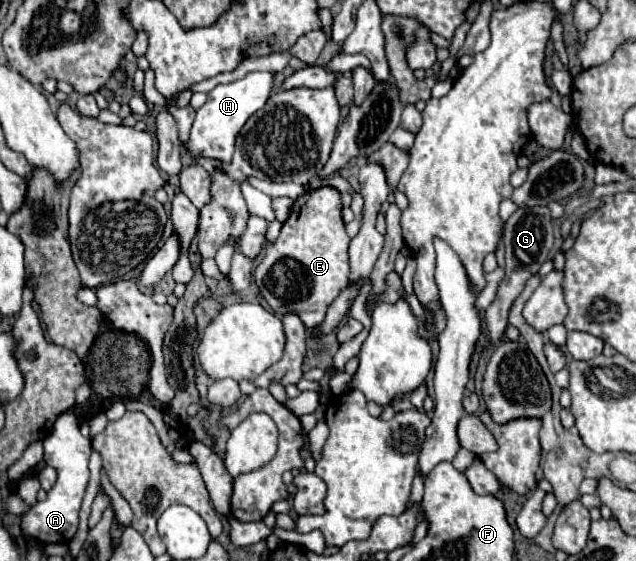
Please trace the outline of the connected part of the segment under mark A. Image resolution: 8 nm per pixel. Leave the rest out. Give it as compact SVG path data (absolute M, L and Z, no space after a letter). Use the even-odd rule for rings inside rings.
M61 413L53 425L51 435L43 441L45 445L45 461L47 465L55 467L59 477L55 487L47 493L47 499L33 505L31 511L23 517L21 529L23 535L33 535L41 543L69 543L79 525L79 509L89 481L89 455L91 455L91 441L79 433L79 421L75 413Z

